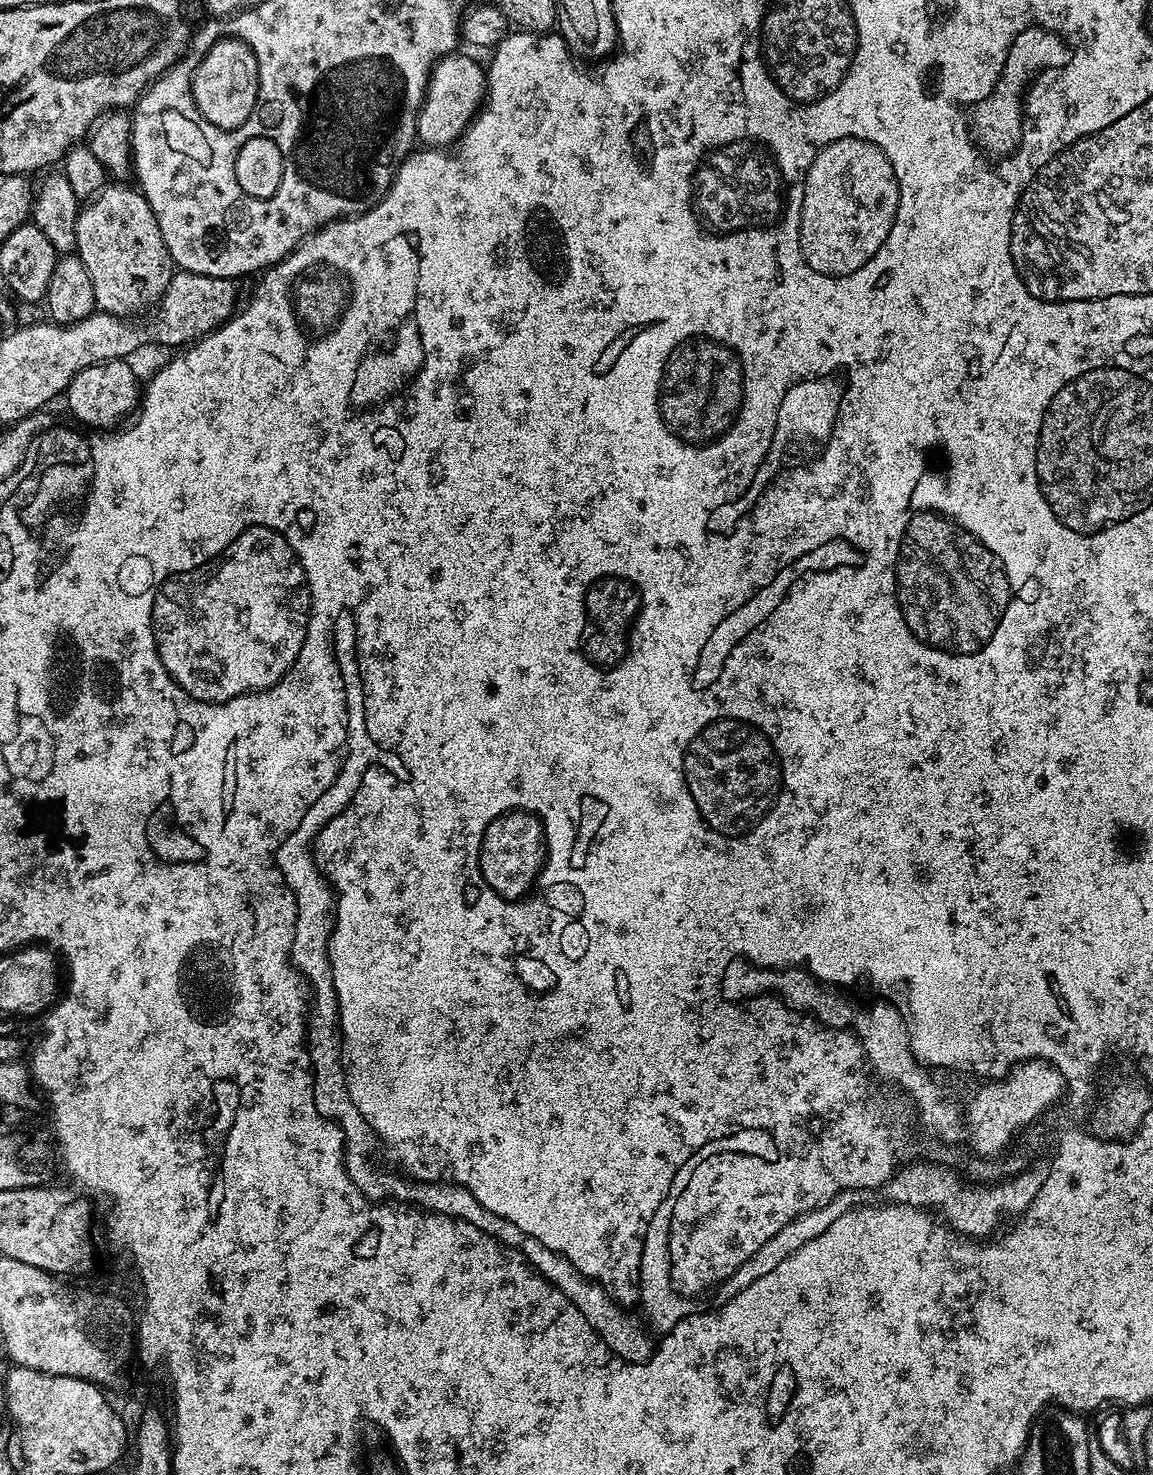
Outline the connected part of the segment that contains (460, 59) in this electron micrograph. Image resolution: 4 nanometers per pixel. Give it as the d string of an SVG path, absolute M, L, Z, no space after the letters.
M460 55L443 56L433 67L424 95L424 104L420 107L420 116L416 119L417 135L425 145L438 149L455 145L468 125L475 120L476 113L486 99L488 78L485 69L478 61Z

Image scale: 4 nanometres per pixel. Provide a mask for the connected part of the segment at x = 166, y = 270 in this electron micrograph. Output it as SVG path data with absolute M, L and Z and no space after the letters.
M124 182L112 183L101 188L81 207L77 218L76 248L81 262L90 273L90 282L94 282L97 309L102 312L112 312L116 316L128 316L143 313L159 304L166 286L170 286L174 265L166 250L166 242L162 242L162 230L158 230L158 218L154 210L150 210L143 192L136 186L127 188Z

